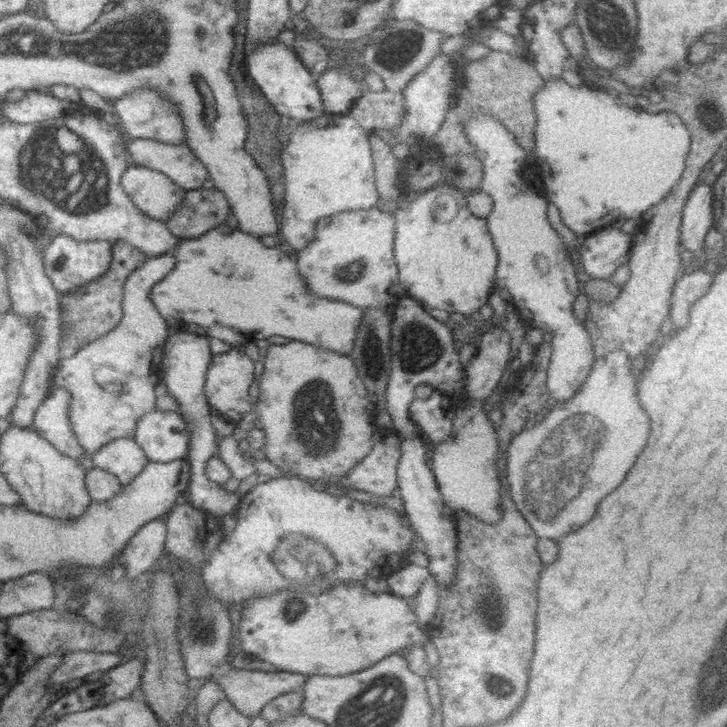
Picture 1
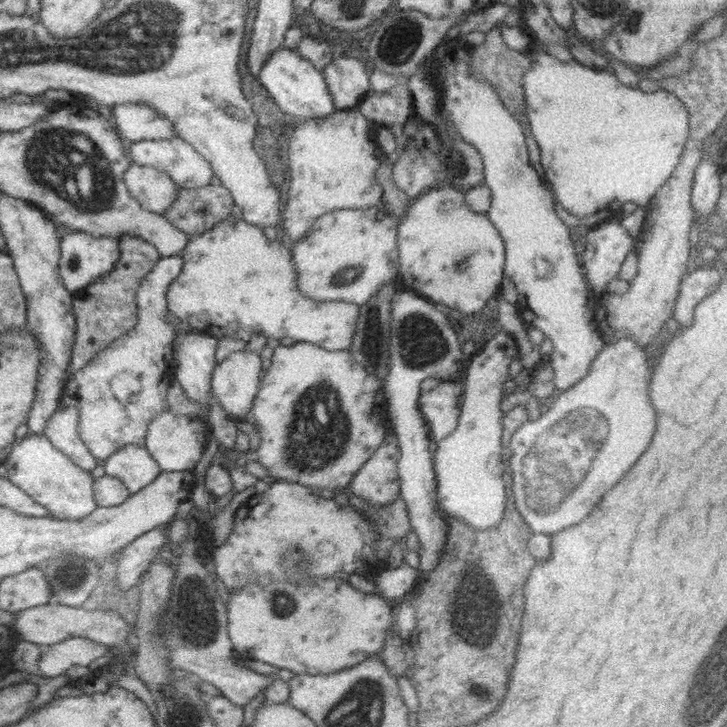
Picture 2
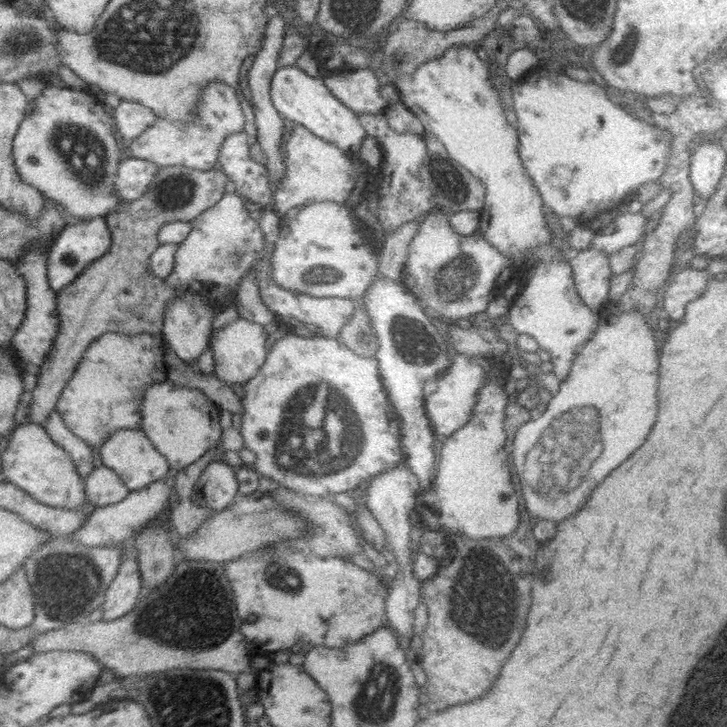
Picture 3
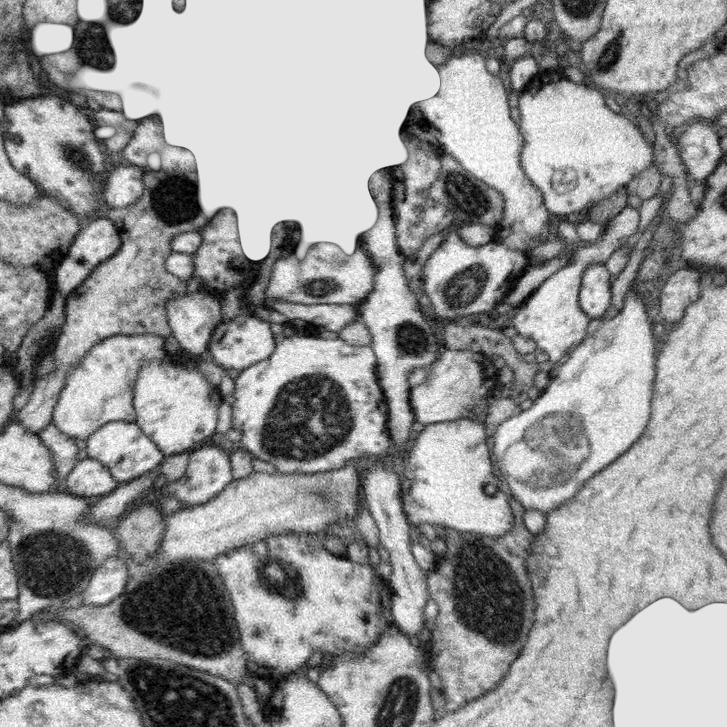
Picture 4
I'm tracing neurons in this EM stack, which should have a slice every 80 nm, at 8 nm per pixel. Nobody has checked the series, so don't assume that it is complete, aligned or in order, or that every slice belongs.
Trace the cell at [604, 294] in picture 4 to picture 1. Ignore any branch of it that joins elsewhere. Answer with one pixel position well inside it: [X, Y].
[602, 254]

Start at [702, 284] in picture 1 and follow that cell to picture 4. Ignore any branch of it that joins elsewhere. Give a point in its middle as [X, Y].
[683, 288]

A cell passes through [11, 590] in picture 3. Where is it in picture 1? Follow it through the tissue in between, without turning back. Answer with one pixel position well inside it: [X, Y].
[35, 593]

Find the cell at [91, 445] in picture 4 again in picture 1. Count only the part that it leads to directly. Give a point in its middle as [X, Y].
[125, 458]

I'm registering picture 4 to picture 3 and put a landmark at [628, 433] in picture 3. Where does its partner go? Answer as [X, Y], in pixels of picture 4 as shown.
[618, 436]

